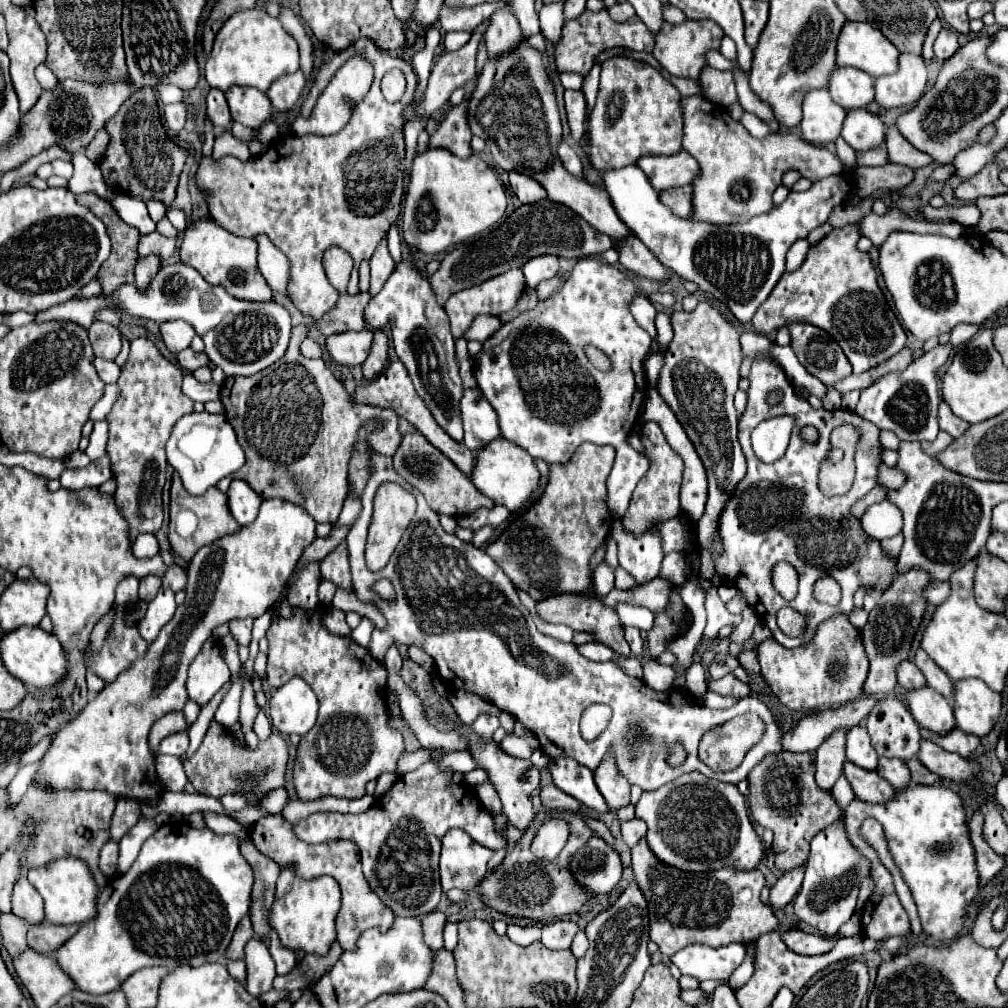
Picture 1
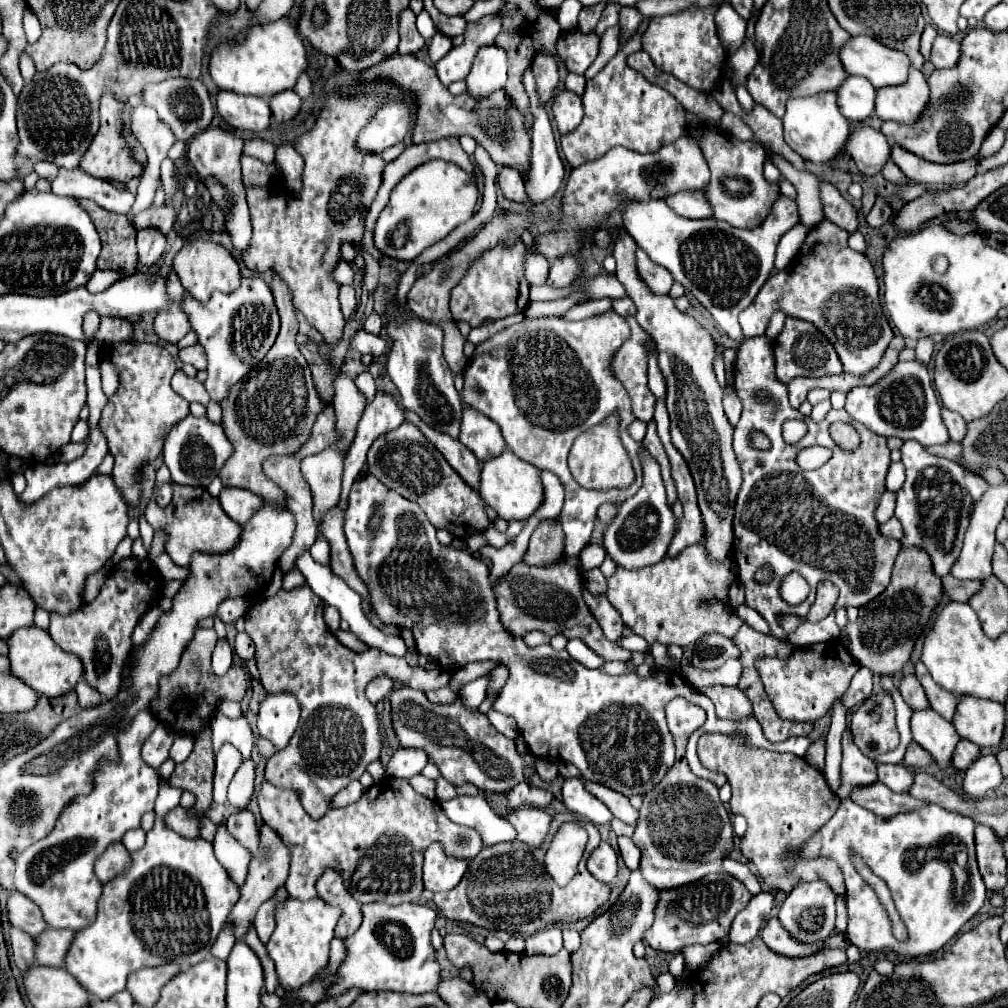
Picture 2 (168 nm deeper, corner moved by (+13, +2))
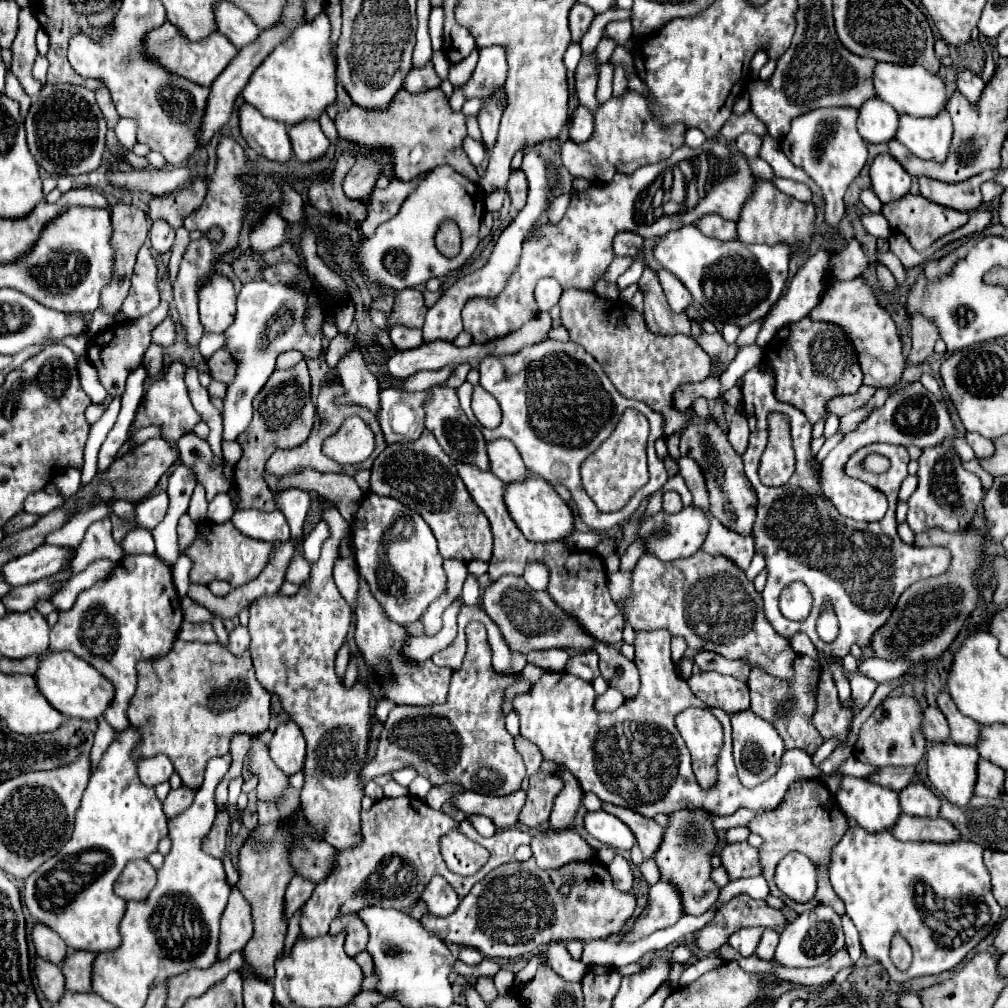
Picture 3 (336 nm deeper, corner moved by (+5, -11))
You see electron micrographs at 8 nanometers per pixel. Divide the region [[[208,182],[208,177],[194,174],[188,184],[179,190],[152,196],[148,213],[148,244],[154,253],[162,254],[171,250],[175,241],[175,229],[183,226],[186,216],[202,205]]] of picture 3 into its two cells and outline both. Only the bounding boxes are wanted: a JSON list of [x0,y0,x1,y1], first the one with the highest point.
[[148,174,209,228],[148,220,175,253]]

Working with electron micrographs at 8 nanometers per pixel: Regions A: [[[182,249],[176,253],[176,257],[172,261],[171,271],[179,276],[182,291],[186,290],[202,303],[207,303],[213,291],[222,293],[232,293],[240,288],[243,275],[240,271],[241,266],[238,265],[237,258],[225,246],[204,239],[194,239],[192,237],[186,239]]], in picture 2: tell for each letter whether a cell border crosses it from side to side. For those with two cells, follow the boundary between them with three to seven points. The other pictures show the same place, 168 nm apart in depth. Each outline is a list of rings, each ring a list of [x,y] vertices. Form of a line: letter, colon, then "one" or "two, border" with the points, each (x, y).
A: one

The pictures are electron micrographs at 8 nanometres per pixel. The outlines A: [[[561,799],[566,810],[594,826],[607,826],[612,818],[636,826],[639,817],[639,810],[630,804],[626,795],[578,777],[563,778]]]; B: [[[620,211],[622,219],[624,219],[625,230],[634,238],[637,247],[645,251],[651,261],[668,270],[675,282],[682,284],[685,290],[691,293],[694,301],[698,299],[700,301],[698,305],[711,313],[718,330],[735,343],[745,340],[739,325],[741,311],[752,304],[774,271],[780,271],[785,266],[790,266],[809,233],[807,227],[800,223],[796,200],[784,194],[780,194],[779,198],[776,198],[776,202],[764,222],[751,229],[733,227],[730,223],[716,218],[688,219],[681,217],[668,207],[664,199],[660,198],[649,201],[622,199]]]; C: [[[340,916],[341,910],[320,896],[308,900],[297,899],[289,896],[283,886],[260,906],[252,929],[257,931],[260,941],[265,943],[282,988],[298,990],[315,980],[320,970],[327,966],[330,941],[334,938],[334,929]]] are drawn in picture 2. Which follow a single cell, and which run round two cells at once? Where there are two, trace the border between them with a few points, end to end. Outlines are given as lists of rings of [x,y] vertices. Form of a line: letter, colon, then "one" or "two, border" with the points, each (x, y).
A: two, border (583, 780), (585, 788), (611, 812), (613, 817)
B: two, border (799, 223), (795, 224), (777, 243), (772, 261), (772, 266), (775, 270)
C: two, border (289, 896), (274, 905), (274, 927), (267, 940), (267, 944)

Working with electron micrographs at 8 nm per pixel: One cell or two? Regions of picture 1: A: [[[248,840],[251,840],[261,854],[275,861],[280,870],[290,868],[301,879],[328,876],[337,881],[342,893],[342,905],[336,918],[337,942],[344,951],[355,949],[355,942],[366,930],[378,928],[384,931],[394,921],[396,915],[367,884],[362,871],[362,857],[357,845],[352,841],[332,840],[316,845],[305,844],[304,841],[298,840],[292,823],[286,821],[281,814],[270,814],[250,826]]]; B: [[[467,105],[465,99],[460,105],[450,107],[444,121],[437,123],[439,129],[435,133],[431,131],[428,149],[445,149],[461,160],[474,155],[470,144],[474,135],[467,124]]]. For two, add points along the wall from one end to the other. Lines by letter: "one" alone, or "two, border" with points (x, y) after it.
A: one
B: one

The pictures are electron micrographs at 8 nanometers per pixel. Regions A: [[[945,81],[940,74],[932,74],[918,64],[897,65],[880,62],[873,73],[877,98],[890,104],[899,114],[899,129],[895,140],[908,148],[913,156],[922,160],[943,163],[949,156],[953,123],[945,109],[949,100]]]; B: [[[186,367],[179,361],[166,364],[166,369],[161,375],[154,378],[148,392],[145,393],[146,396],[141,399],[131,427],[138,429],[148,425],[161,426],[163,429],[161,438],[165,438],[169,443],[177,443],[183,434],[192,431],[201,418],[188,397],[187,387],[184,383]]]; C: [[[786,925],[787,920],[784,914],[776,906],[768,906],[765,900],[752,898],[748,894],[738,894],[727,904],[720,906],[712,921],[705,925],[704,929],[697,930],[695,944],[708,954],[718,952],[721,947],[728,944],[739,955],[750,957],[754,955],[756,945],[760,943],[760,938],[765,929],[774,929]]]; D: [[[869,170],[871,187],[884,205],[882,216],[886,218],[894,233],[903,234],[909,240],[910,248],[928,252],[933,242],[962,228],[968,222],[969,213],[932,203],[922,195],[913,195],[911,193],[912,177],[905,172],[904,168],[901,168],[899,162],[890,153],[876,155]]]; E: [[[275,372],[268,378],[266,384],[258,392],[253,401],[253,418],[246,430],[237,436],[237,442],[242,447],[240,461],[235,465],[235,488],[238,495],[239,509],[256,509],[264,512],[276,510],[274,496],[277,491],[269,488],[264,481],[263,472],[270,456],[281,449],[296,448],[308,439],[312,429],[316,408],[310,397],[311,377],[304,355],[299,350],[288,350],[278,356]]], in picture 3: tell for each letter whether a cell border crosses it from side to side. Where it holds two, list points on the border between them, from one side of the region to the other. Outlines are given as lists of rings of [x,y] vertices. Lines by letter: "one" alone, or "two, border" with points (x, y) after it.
A: two, border (945, 109), (932, 117), (916, 117), (905, 113), (899, 115)
B: one
C: two, border (764, 929), (758, 926), (743, 927), (736, 930), (726, 940), (727, 943)
D: two, border (910, 193), (896, 199), (883, 204)
E: two, border (304, 359), (300, 359), (287, 369), (275, 369)

